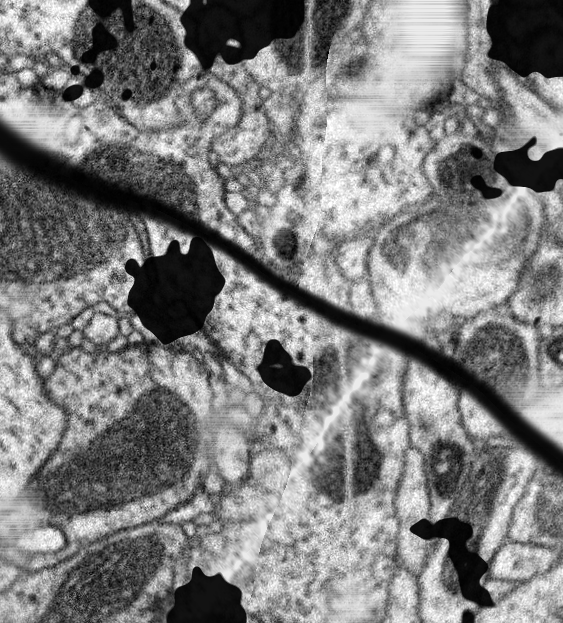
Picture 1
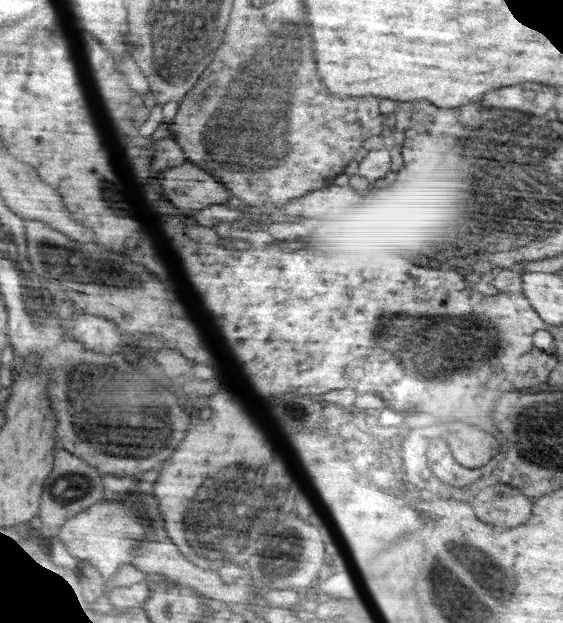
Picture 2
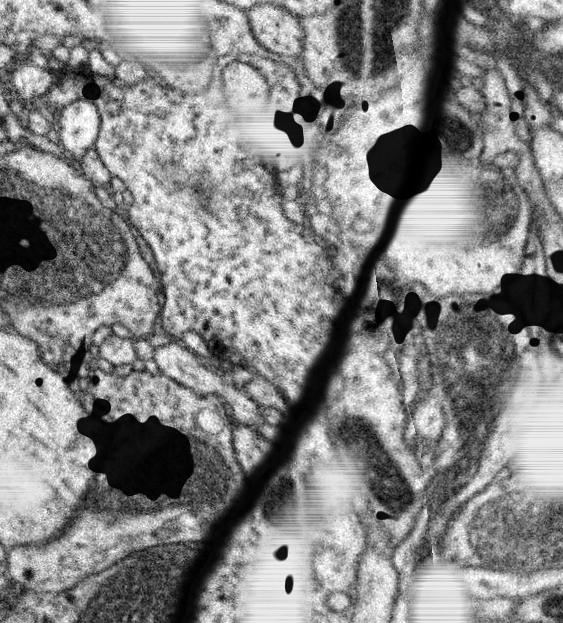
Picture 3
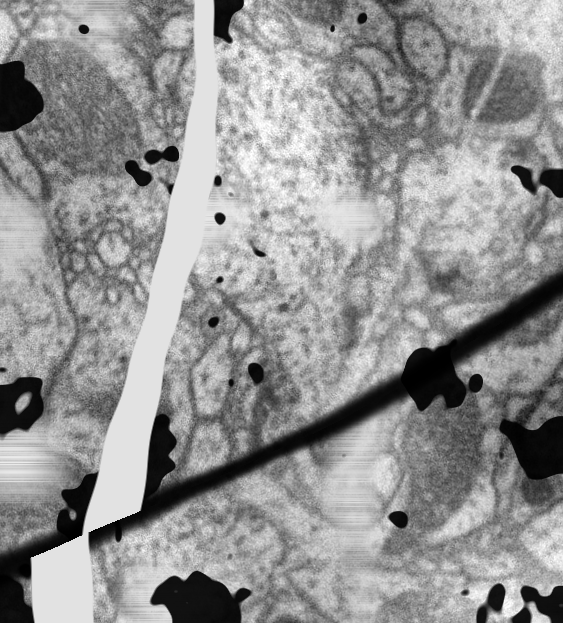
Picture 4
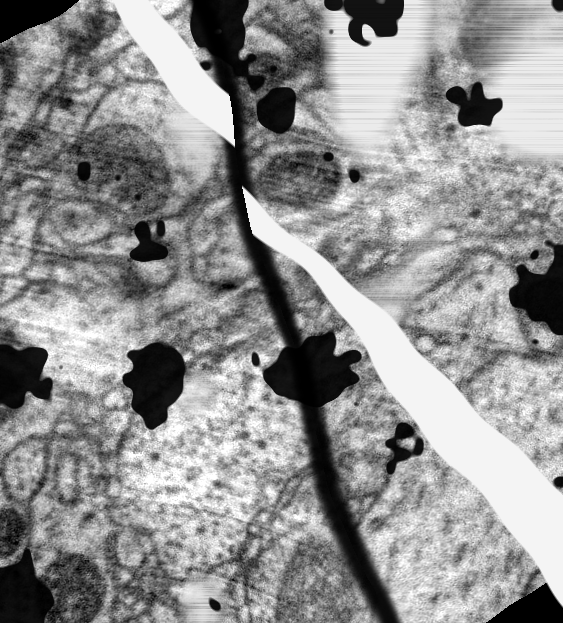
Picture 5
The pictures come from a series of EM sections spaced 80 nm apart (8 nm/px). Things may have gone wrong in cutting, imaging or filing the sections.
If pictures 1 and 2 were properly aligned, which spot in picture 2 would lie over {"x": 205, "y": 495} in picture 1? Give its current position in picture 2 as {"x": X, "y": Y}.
{"x": 174, "y": 137}

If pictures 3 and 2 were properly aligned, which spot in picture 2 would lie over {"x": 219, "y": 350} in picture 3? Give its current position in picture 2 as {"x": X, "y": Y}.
{"x": 300, "y": 244}

